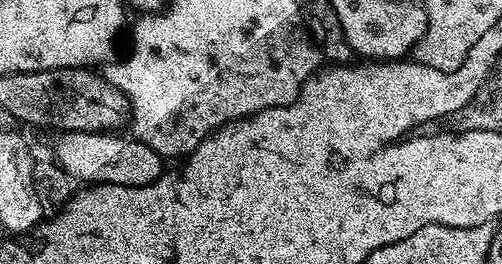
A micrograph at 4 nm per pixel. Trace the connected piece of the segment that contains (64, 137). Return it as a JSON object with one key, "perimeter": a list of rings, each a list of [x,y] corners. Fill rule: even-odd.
{"perimeter":[[[62,131],[54,141],[53,160],[62,166],[67,175],[78,183],[97,183],[99,185],[127,185],[140,187],[160,179],[164,172],[164,159],[152,147],[129,136],[99,135]],[[82,181],[82,182],[81,182]]]}

